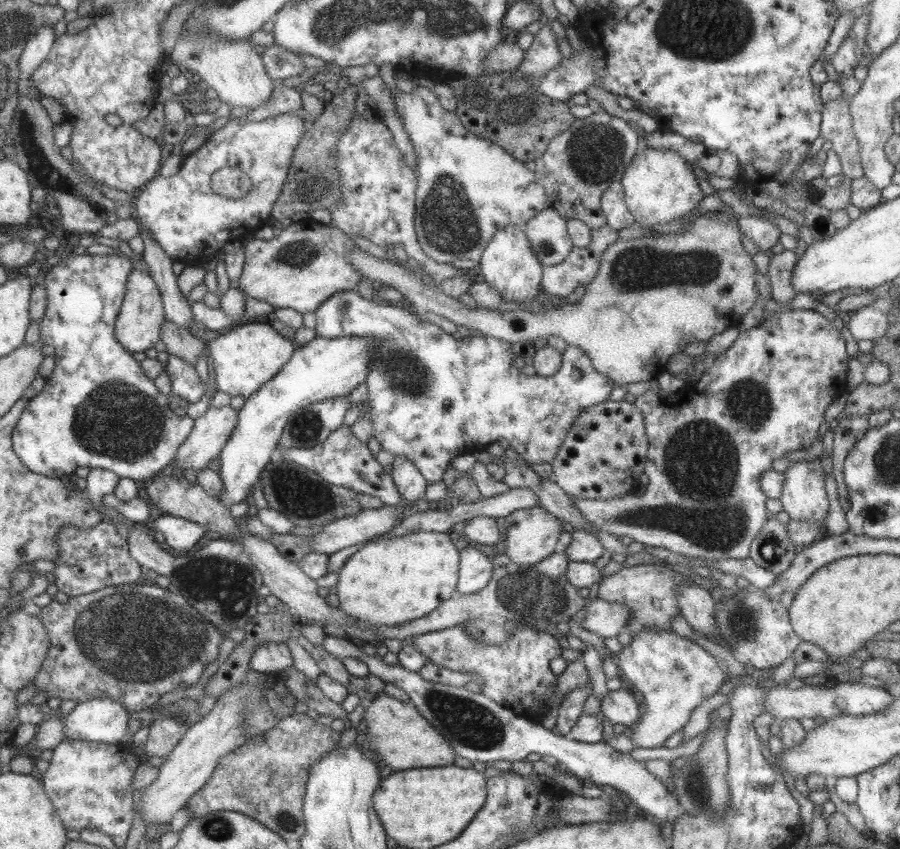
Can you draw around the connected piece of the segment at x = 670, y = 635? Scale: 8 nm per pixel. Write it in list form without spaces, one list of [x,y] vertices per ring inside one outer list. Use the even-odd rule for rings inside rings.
[[[641,629],[613,657],[625,686],[644,704],[639,723],[629,738],[635,747],[661,746],[667,737],[681,731],[696,706],[727,686],[719,662],[690,637],[679,636],[671,629]]]

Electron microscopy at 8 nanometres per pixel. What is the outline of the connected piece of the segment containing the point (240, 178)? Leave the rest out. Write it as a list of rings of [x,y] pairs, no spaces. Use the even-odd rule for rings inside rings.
[[[223,167],[210,176],[210,189],[223,198],[243,198],[251,190],[251,181],[241,169]]]

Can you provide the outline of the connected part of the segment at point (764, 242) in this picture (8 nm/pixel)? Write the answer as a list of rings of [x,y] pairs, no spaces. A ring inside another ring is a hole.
[[[757,215],[739,216],[736,219],[739,230],[755,243],[759,251],[765,254],[777,242],[780,232],[777,225]]]

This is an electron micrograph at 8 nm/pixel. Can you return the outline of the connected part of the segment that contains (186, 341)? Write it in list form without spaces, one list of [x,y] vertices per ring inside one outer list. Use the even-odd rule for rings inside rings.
[[[167,319],[160,324],[159,339],[165,345],[165,350],[169,355],[174,354],[193,366],[203,349],[201,340],[198,340],[196,336],[191,336],[189,330],[178,327]]]

